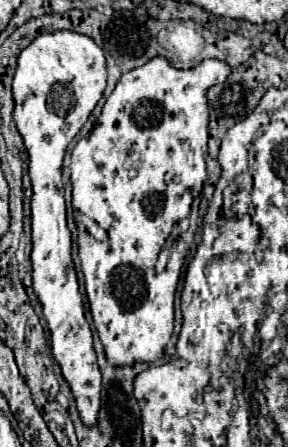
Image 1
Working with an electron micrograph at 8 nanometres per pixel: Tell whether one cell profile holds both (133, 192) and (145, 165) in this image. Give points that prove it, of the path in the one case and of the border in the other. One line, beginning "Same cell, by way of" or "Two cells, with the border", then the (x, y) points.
Same cell, by way of (134, 188)

